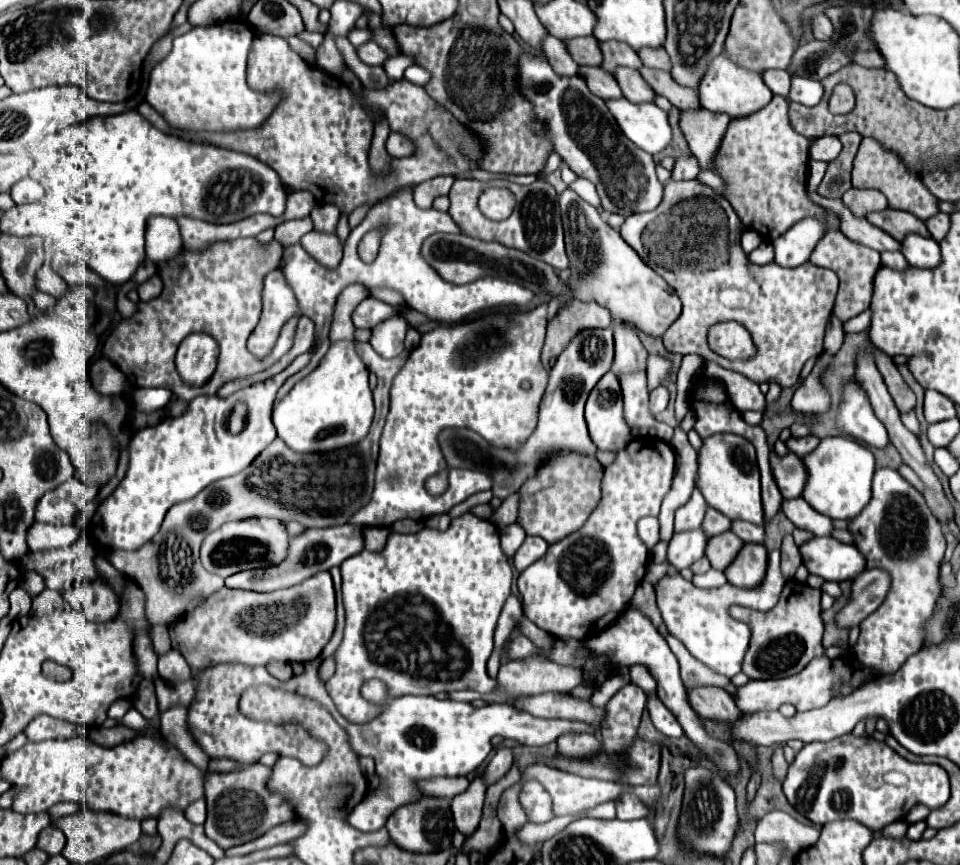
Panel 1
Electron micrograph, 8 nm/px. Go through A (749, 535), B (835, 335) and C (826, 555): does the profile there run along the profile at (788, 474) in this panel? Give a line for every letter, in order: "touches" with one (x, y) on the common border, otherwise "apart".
A: apart
B: apart
C: apart

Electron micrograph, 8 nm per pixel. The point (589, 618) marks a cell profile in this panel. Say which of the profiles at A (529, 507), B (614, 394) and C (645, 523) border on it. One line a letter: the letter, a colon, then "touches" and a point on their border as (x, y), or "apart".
A: touches (588, 516)
B: touches (624, 446)
C: touches (637, 531)

